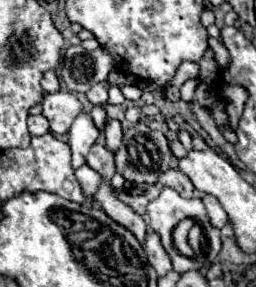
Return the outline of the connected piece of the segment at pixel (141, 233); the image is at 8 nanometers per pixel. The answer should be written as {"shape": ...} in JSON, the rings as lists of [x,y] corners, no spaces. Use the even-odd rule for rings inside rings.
{"shape":[[[103,179],[97,193],[95,193],[95,201],[101,203],[103,211],[117,223],[121,223],[125,229],[133,231],[133,235],[137,235],[137,239],[141,239],[141,243],[145,241],[145,219],[141,215],[137,215],[129,205],[125,205],[123,201],[117,199],[113,187],[109,187],[109,181]]]}

